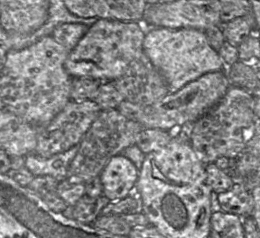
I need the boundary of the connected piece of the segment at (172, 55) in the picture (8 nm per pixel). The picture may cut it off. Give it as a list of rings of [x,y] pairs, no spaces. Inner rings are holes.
[[[165,27],[147,28],[143,52],[164,76],[171,94],[204,74],[215,71],[224,72],[225,69],[219,52],[210,46],[206,32],[192,28],[177,30]]]

